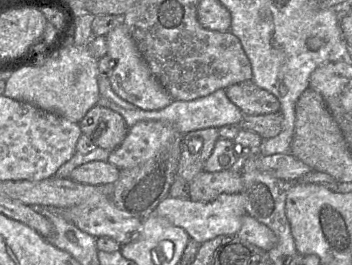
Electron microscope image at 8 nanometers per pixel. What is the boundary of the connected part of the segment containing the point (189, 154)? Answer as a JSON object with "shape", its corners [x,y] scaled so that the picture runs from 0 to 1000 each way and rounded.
{"shape":[[[591,479],[523,506],[514,589],[503,638],[506,672],[537,691],[580,623],[622,525],[619,483]]]}

